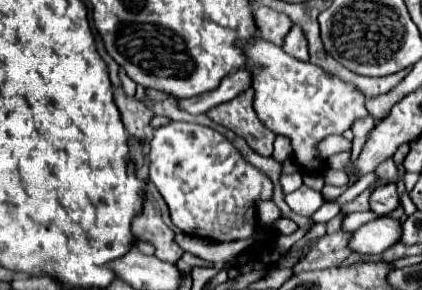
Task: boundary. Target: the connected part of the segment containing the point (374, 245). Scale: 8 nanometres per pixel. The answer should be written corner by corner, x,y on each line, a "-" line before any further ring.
376,218
368,224
362,224
356,232
352,232
348,248
356,254
380,254
392,244
396,244
400,240
400,234
402,228
396,218

